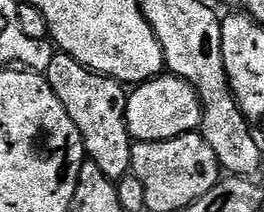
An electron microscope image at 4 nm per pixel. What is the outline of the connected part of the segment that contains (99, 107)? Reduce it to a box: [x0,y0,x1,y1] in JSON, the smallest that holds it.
[46,51,132,181]

